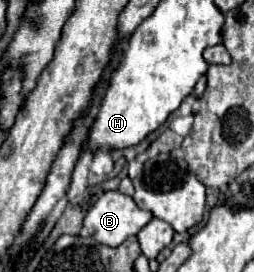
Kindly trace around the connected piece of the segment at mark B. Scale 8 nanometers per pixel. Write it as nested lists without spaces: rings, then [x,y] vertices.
[[[117,190],[105,192],[87,212],[80,236],[91,236],[99,244],[119,246],[151,222],[153,214],[141,210],[131,196]]]

